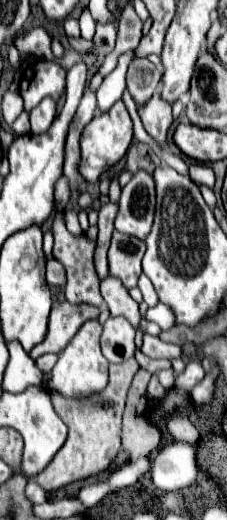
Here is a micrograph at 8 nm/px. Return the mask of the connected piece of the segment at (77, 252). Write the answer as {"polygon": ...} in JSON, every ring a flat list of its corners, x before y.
{"polygon":[[60,214,54,216,52,232,54,232,54,258,64,264,66,276,68,276,68,282,66,282,66,288,64,288,66,300,70,300,72,304,86,302,86,304,92,304,92,306,100,308,104,304,104,300,102,300,100,290,98,290,100,278,96,274,96,268,94,268,94,246,96,246,96,242,90,240,90,238,86,238,86,234,80,234,80,236,70,234,66,230,64,220,62,220]]}

